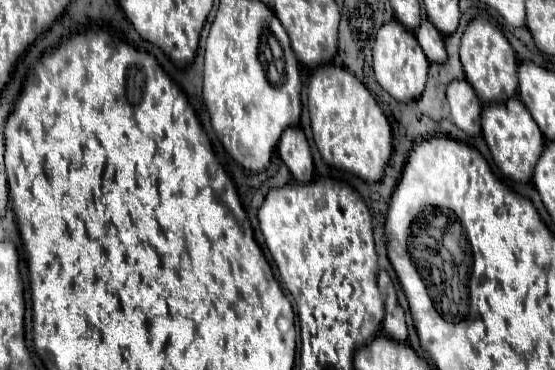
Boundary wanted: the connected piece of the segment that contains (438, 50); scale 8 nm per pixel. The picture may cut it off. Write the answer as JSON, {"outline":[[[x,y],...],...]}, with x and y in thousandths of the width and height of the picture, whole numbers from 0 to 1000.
{"outline":[[[764,49],[750,81],[750,103],[771,151],[775,168],[800,168],[804,162],[804,130],[800,130],[800,97],[778,70],[771,49]]]}

